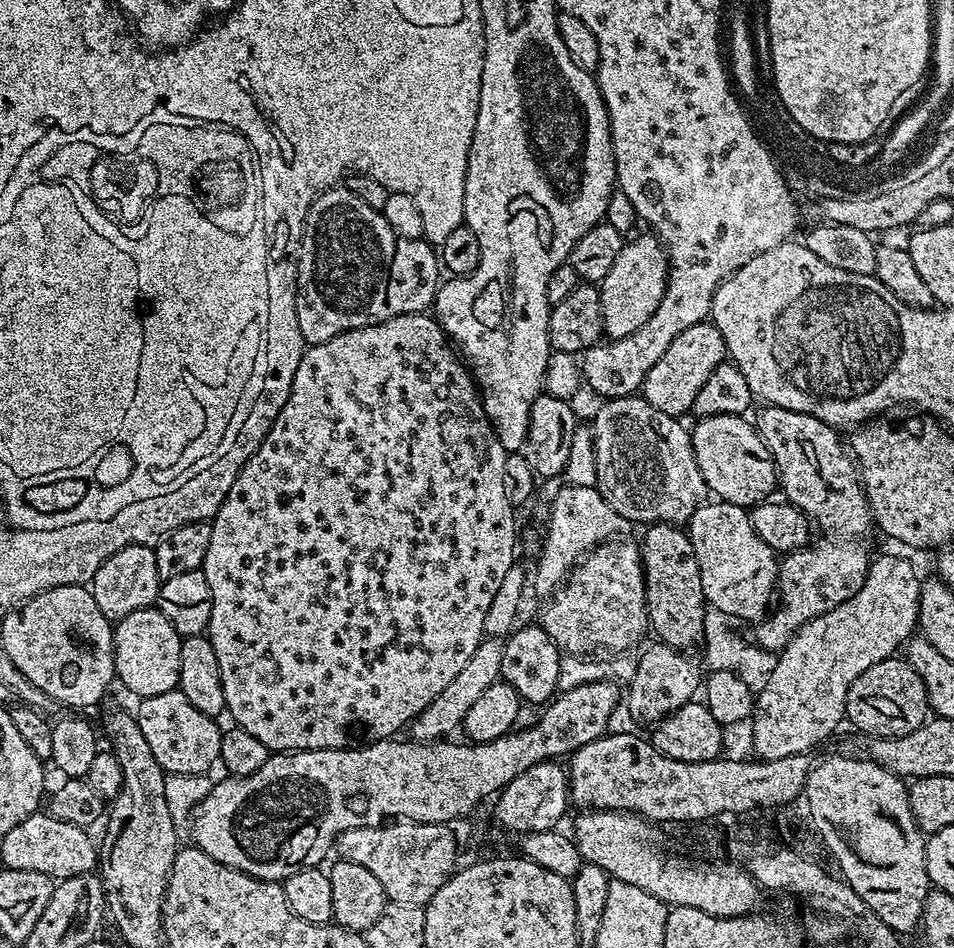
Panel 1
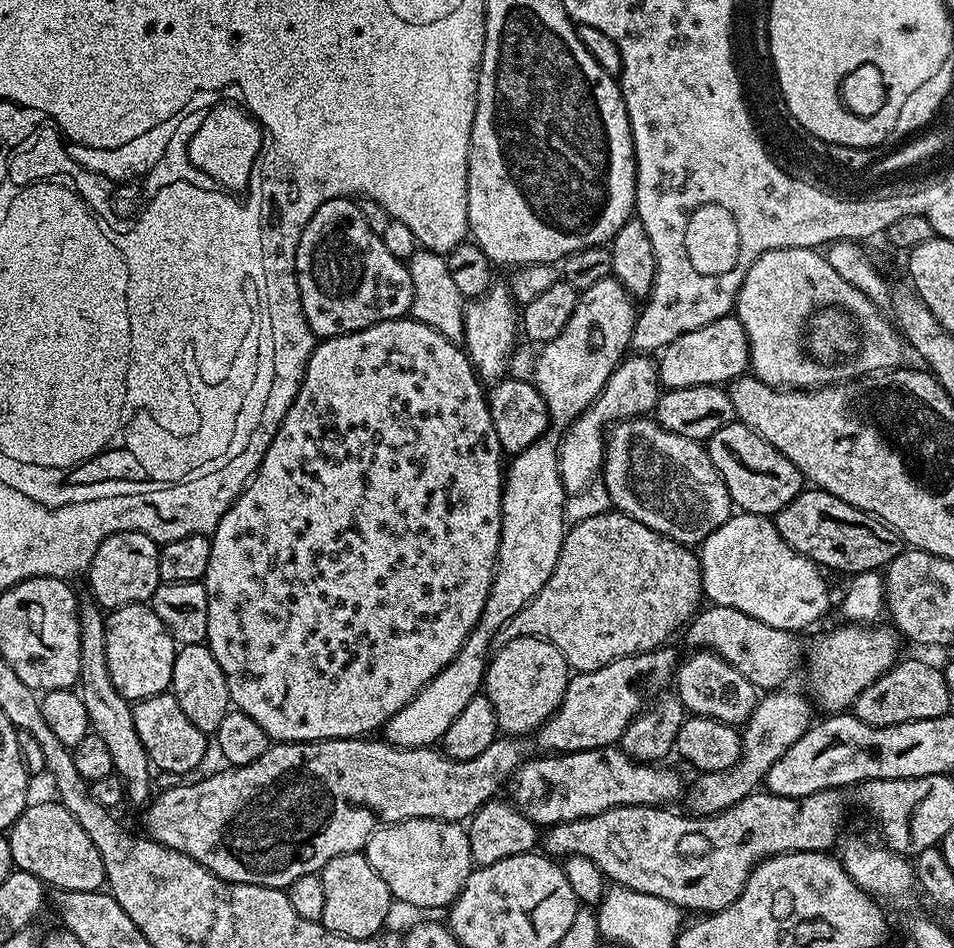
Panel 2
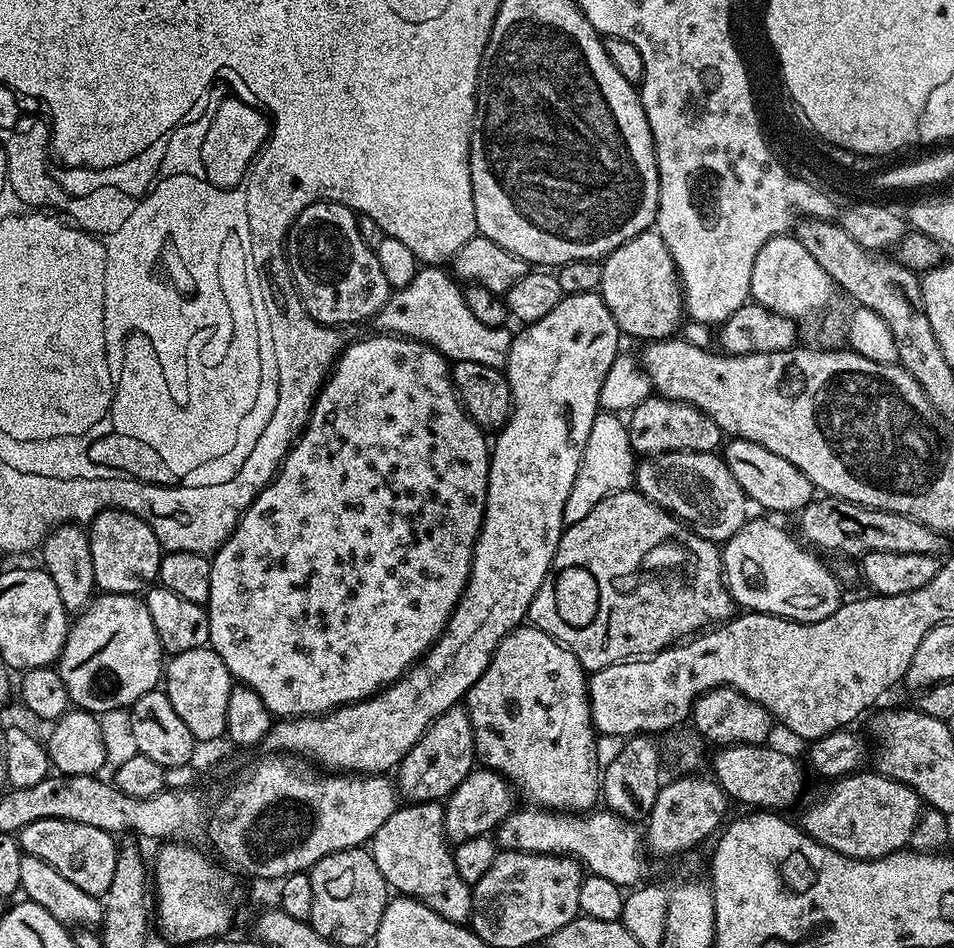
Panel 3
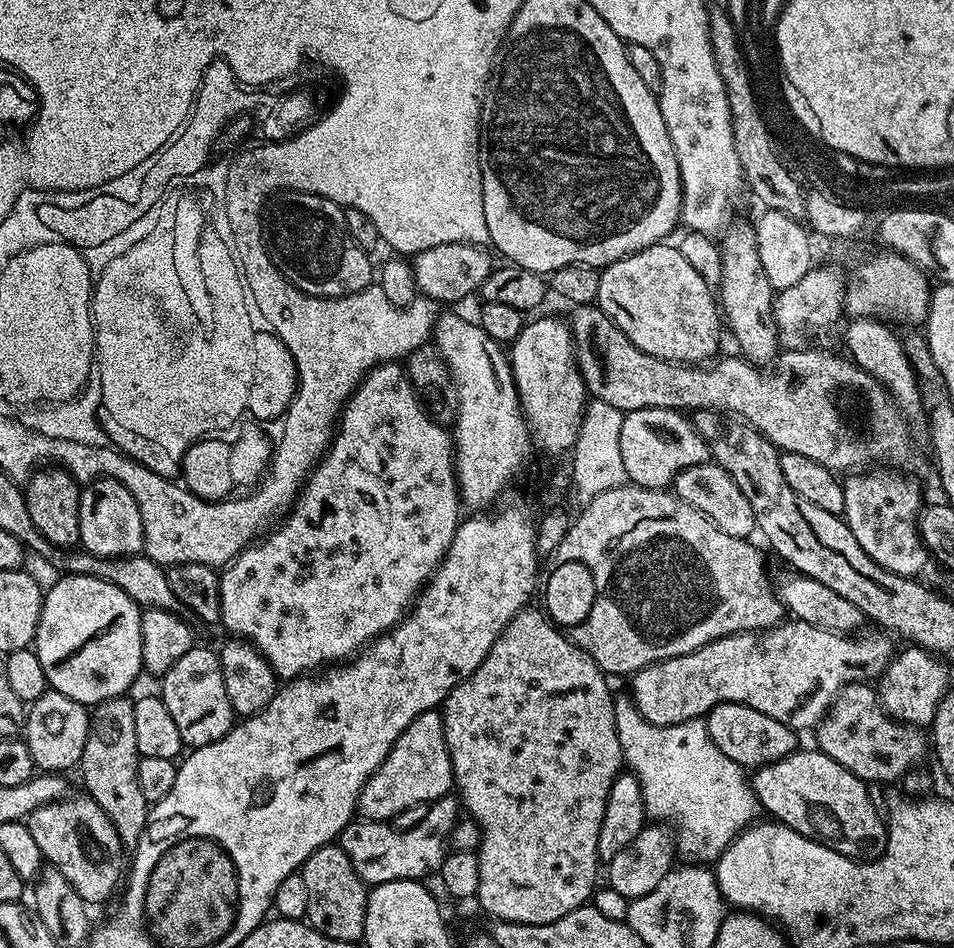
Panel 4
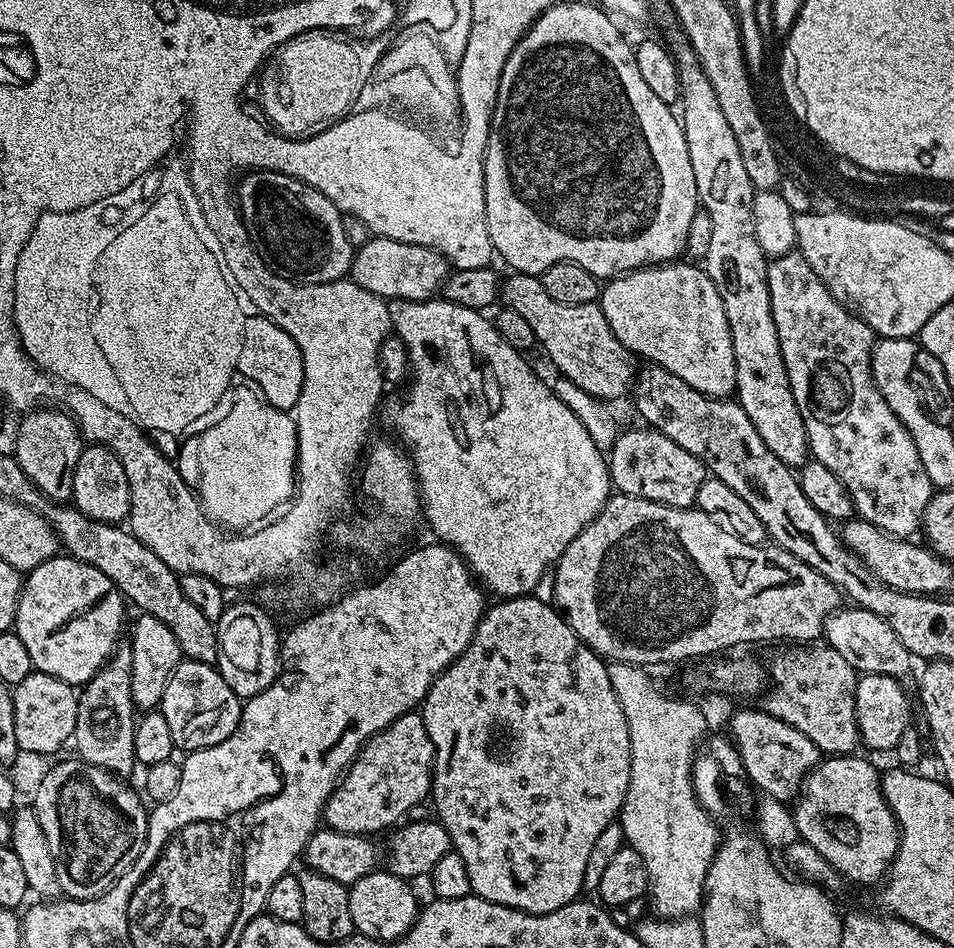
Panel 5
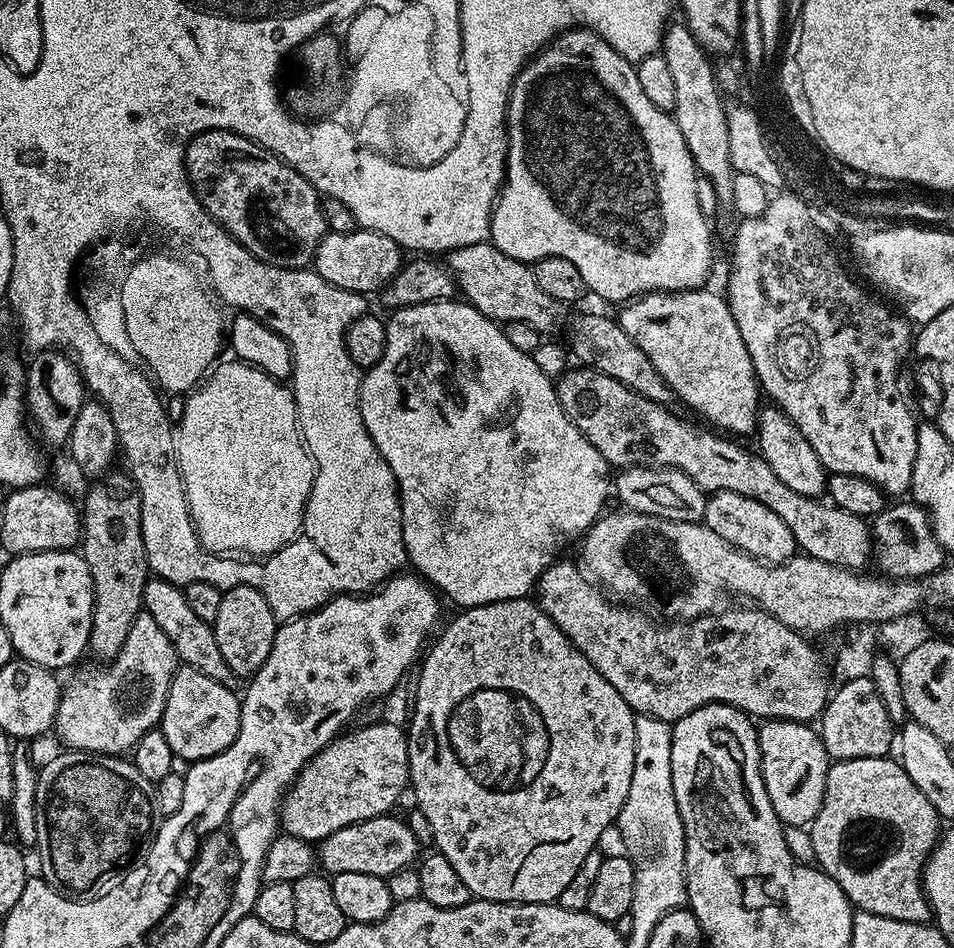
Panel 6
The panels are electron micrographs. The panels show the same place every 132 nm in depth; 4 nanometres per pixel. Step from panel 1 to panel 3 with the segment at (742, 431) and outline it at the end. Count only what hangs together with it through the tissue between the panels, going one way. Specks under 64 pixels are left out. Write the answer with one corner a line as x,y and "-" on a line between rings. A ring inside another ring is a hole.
729,439
723,445
722,455
726,466
730,466
730,474
738,478
738,486
742,486
749,501
753,505
761,504
768,511
765,513
792,512
796,514
814,498
810,478
806,478
806,474
802,474
798,466
786,462
786,458
774,454
774,450
766,450
766,446
758,446
758,442

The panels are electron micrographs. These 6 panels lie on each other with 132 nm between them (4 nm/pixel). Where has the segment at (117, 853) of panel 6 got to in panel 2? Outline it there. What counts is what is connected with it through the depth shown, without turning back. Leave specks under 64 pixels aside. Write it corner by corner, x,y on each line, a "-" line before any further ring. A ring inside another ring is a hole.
55,799
52,800
44,800
41,804
29,803
28,807
24,809
24,813
8,829
6,835
13,865
21,872
34,874
34,878
38,878
52,890
62,892
101,891
105,887
106,881
102,854
98,854
98,846
94,846
90,834
86,834
86,830
82,830
82,826
78,826
78,818
74,818
74,814
70,814
70,810
66,810
63,804

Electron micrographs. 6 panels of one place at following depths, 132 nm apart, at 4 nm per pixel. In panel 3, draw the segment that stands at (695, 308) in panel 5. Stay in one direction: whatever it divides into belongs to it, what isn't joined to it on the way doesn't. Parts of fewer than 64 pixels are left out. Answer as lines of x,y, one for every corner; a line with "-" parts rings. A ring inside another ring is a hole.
655,230
630,238
625,244
603,257
602,282
598,291
606,302
610,314
614,314
614,322
618,322
621,333
625,337
637,336
642,340
640,342
651,342
675,337
681,331
682,321
686,316
684,289
680,287
680,275
676,272
674,258
670,258
670,250
666,250
666,242
662,242
662,238

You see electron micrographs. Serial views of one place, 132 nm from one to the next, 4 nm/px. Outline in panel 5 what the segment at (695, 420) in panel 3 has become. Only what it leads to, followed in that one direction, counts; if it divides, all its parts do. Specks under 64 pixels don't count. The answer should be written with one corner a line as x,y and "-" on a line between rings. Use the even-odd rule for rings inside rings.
647,426
639,427
621,431
607,457
613,489
621,496
637,496
675,508
693,507
702,482
709,479
708,469
694,454
682,450
678,442
670,442
666,434

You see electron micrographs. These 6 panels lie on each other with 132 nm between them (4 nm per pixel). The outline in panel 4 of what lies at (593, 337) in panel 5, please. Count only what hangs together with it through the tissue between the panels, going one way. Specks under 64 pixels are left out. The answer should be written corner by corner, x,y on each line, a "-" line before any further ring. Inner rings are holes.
581,304
571,311
570,327
576,349
576,365
580,367
587,395
618,406
618,410
625,414
643,408
705,408
711,412
731,414
759,430
780,452
806,454
806,458
822,462
822,466
837,474
859,474
877,466
904,470
916,456
908,417
900,411
892,395
847,355
835,356
820,348
796,348
793,352
781,351
770,366
751,364
736,354
725,360
717,359
707,366
674,364
638,350
638,346
634,346
634,342
630,342
618,326
614,326
612,319
600,307

